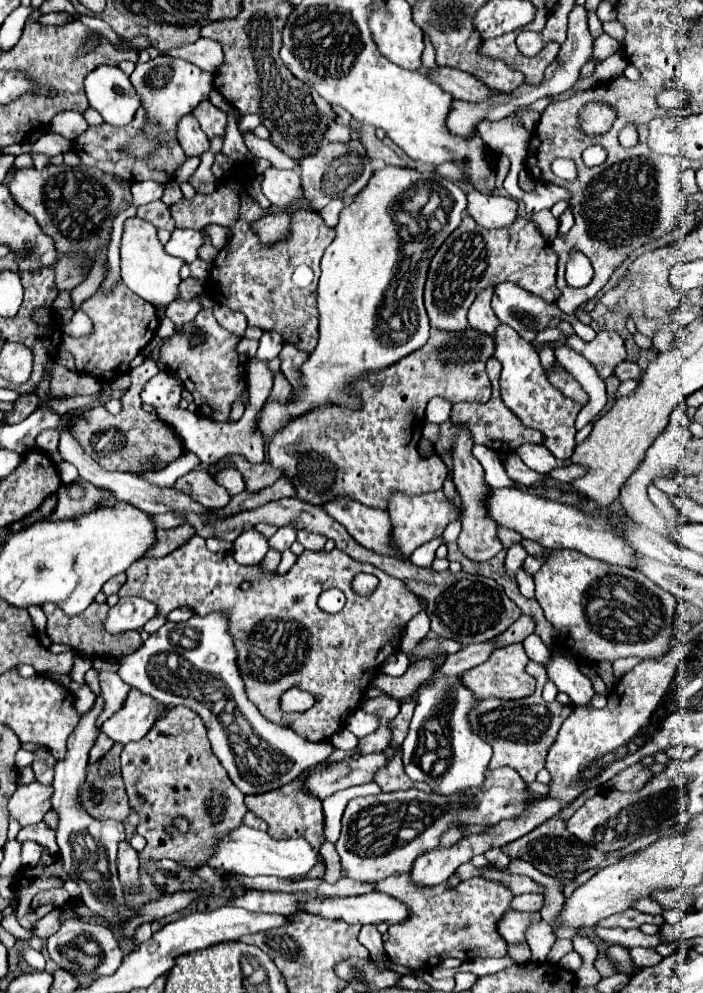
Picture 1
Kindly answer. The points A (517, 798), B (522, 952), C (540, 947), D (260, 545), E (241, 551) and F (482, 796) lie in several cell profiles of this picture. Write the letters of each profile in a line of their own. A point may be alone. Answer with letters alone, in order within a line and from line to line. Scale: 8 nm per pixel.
A F
B
C
D E

